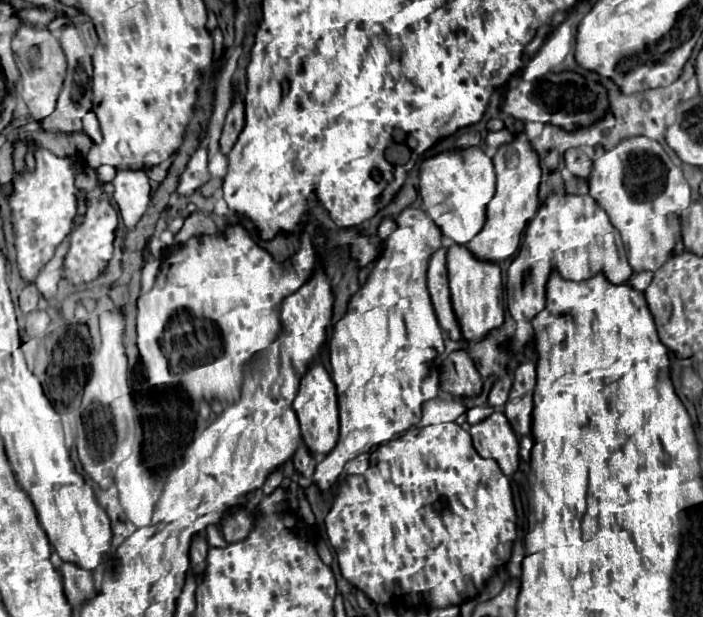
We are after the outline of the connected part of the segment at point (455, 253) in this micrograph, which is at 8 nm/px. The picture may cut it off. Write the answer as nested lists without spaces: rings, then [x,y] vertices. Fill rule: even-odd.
[[[452,245],[446,257],[448,265],[448,281],[450,295],[462,337],[466,341],[482,341],[488,333],[504,323],[504,303],[502,303],[502,281],[500,267],[496,263],[482,263],[478,259],[470,259],[466,247]]]

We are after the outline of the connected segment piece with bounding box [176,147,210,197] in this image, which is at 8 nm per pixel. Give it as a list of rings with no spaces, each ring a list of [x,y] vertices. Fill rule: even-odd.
[[[200,147],[188,161],[184,173],[180,175],[180,185],[176,189],[176,193],[180,197],[186,197],[186,195],[192,195],[198,187],[202,187],[206,181],[210,179],[208,175],[208,155],[206,155],[206,149]]]

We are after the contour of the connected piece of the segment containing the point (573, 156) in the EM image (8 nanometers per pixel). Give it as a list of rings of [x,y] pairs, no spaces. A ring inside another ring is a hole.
[[[568,149],[566,151],[566,167],[570,169],[572,175],[582,177],[582,179],[590,177],[590,173],[592,173],[592,161],[582,149]]]

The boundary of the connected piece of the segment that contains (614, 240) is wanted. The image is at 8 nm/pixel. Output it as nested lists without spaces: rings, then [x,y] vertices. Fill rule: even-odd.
[[[550,193],[528,223],[522,249],[508,267],[508,311],[514,321],[530,323],[546,307],[546,283],[552,269],[570,281],[604,275],[612,285],[624,285],[632,277],[620,233],[590,195]]]

